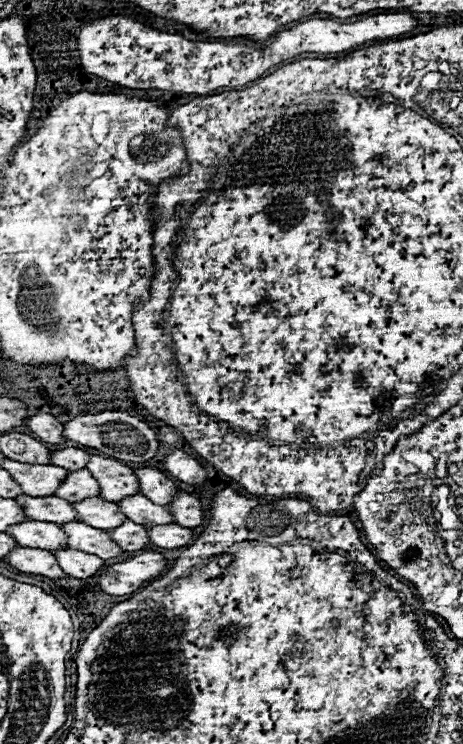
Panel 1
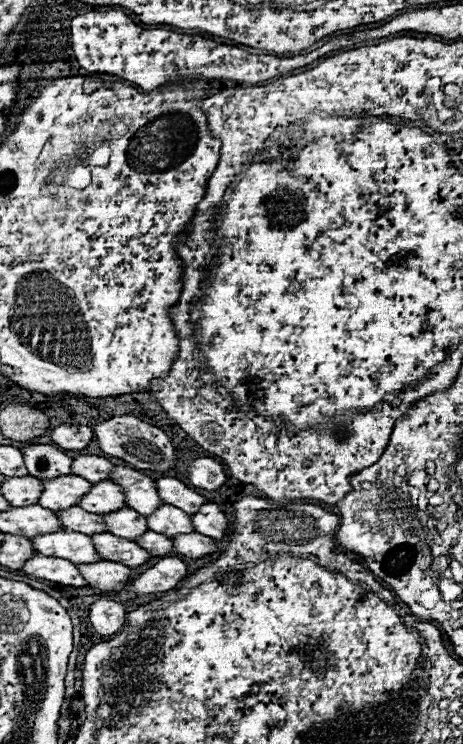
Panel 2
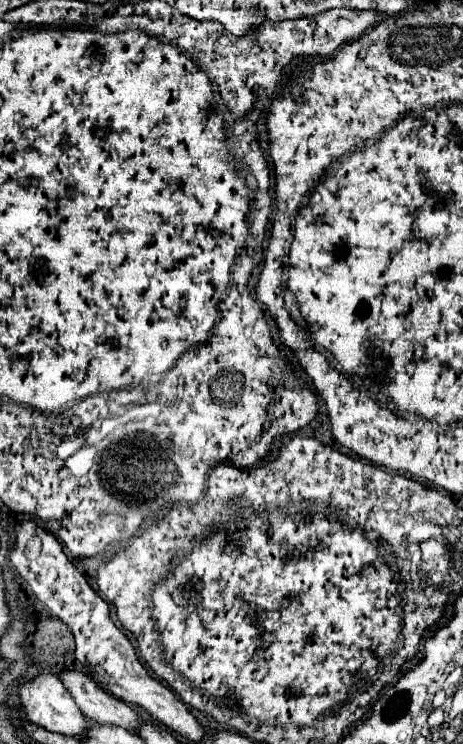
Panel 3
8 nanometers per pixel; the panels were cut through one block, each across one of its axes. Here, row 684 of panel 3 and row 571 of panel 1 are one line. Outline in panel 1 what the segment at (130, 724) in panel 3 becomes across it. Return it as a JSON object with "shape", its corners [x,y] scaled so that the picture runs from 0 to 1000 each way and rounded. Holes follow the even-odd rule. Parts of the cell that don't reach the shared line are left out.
{"shape":[[[121,739],[117,742],[130,763],[138,769],[147,769],[147,774],[156,777],[173,777],[173,780],[186,780],[186,777],[199,777],[207,769],[216,769],[216,763],[229,761],[229,755],[203,745],[186,745],[186,742],[173,742],[173,739]]]}

